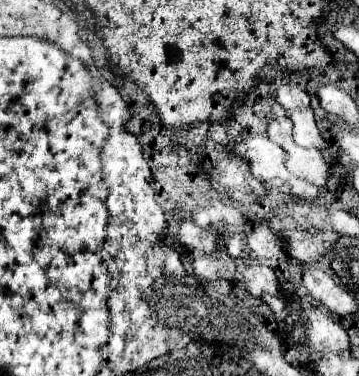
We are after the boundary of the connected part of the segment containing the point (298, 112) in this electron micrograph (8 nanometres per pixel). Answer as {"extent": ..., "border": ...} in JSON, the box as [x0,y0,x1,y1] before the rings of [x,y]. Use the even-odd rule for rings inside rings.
{"extent":[277,85,317,147],"border":[[[281,85],[277,91],[277,101],[289,111],[289,119],[295,125],[295,141],[305,147],[315,147],[315,131],[317,123],[311,109],[311,97],[307,91],[299,89],[297,85]]]}

